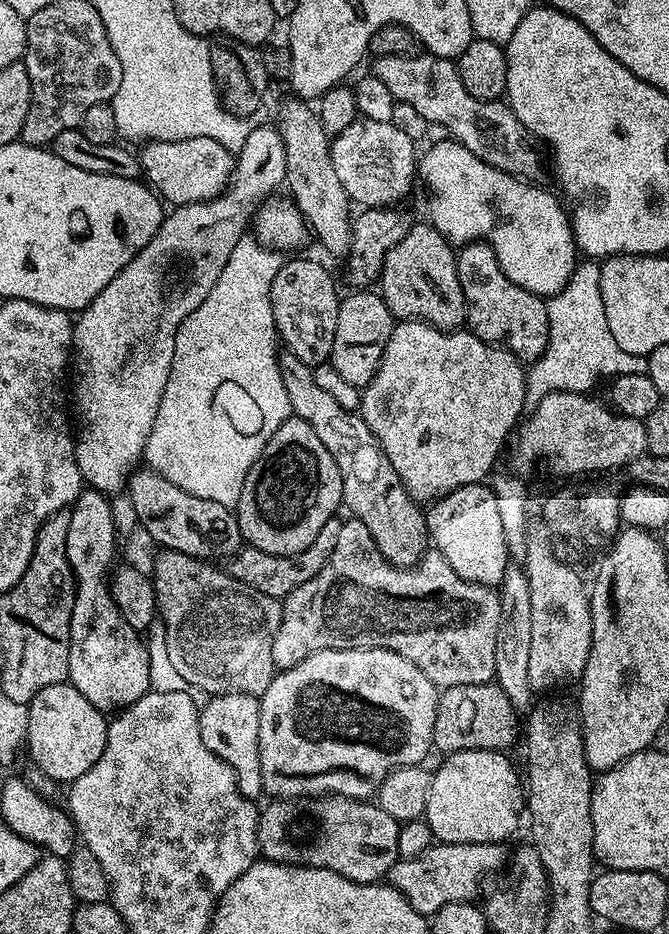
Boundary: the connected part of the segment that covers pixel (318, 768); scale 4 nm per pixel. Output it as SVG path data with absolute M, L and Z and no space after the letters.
M347 648L346 650L322 650L318 654L310 654L301 664L293 668L277 671L273 676L270 686L259 697L260 701L260 725L258 726L258 738L260 739L260 761L262 762L262 786L264 792L272 798L286 798L292 792L292 786L300 786L304 782L304 776L320 782L335 782L333 791L342 796L349 796L351 800L367 801L368 796L377 791L378 785L392 773L395 768L401 768L407 764L425 763L428 751L433 751L434 745L434 718L438 710L440 697L438 689L422 670L414 662L402 658L402 654L394 654L390 650L381 648Z

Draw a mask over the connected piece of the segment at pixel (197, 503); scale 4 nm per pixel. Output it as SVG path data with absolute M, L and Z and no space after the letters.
M144 466L128 477L126 497L136 511L138 524L150 532L154 542L169 552L181 552L195 560L211 561L212 556L231 558L240 551L242 537L235 511L222 502L198 498Z

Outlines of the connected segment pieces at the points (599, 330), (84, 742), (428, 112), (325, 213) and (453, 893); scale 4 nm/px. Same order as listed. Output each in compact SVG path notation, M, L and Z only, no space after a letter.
M577 263L575 272L568 279L568 285L555 296L547 297L548 345L538 359L531 361L526 372L529 405L534 406L551 392L591 393L591 388L603 376L615 378L648 370L647 356L630 354L628 349L618 346L614 338L600 289L602 269L596 264L599 263Z
M71 682L46 686L34 694L28 704L28 738L26 752L52 780L71 782L82 778L106 746L108 720Z
M413 54L410 56L379 56L375 57L371 71L382 82L386 82L386 90L390 90L392 99L397 104L409 104L422 114L422 118L428 120L429 125L441 124L445 128L447 135L456 140L470 154L474 154L482 162L502 170L506 174L517 178L532 178L532 175L540 168L540 156L532 152L533 137L524 128L523 122L517 118L508 107L507 103L500 100L479 100L462 86L459 67L453 61L434 56L431 54Z
M291 98L280 108L280 121L278 127L280 137L286 146L286 188L289 188L290 199L296 205L296 209L302 213L308 221L308 226L313 237L320 239L320 244L332 256L343 257L348 251L352 241L353 217L348 216L350 201L342 182L338 182L338 174L334 174L334 162L332 161L332 145L328 131L322 126L319 116L305 101L299 98Z
M433 843L418 858L413 860L397 860L390 873L390 883L398 889L422 914L430 918L442 906L447 904L463 904L475 901L480 887L487 876L492 876L496 871L503 869L506 864L506 850L504 844L442 844Z

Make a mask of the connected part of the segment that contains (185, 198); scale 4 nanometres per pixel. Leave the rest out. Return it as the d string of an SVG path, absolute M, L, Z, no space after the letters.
M214 138L149 140L141 148L144 149L139 149L138 159L143 179L169 205L200 204L212 200L215 196L223 196L225 188L232 183L233 153Z

